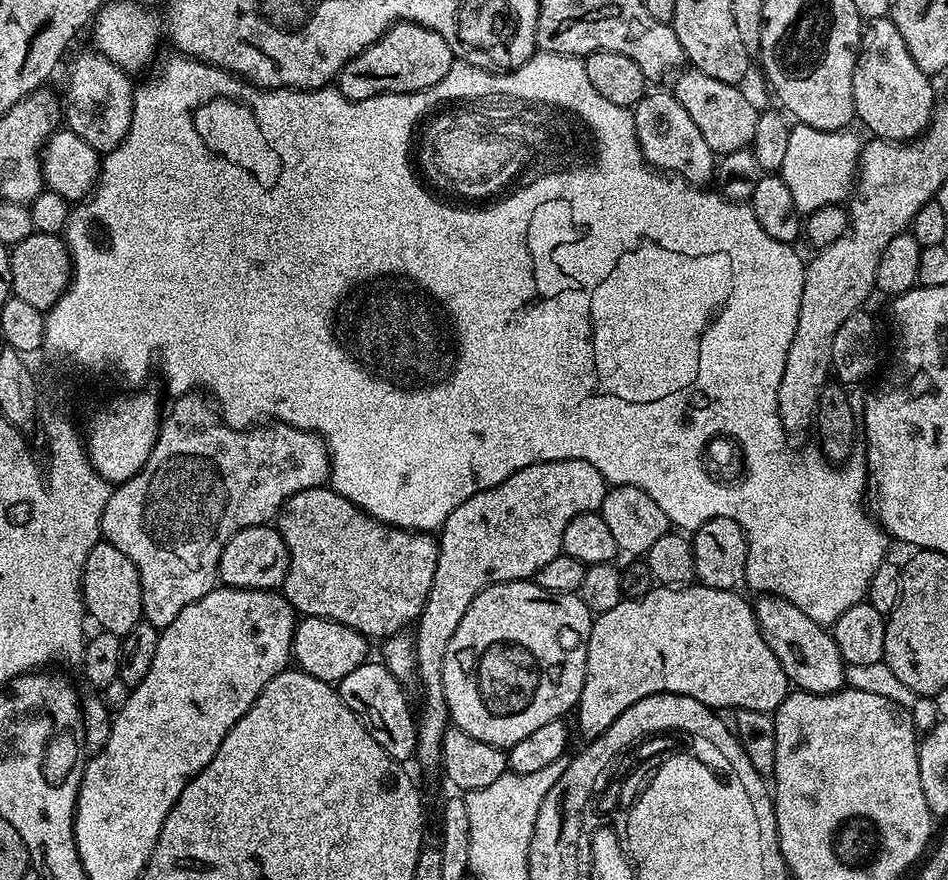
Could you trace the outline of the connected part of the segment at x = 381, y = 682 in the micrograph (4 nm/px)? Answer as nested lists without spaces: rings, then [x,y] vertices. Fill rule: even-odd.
[[[365,662],[358,670],[350,670],[346,678],[338,682],[338,691],[342,702],[354,710],[359,720],[364,721],[368,732],[395,760],[411,761],[416,754],[416,716],[414,708],[408,705],[405,685],[390,674],[390,670],[382,662]]]

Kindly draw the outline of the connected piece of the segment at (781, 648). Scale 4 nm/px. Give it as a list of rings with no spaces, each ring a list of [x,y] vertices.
[[[760,594],[755,599],[754,611],[762,638],[766,646],[774,650],[774,658],[778,658],[782,670],[797,689],[826,694],[845,687],[846,665],[831,631],[825,625],[814,622],[814,618],[802,614],[802,610],[789,600],[775,594]]]

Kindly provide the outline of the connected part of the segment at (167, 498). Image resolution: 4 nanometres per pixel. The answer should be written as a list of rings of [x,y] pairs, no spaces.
[[[185,394],[171,401],[172,413],[160,421],[156,444],[150,450],[150,458],[146,458],[146,466],[125,484],[113,487],[100,523],[103,539],[118,546],[134,562],[142,582],[143,619],[157,630],[170,626],[190,602],[198,602],[198,598],[217,587],[222,550],[238,530],[268,524],[294,493],[327,485],[332,471],[328,443],[320,433],[279,422],[247,430],[231,428],[201,396]]]

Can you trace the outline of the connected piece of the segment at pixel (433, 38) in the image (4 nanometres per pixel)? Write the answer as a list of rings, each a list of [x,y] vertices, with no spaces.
[[[393,24],[366,50],[346,62],[338,77],[340,93],[351,100],[365,100],[387,92],[421,92],[446,78],[454,57],[446,38],[421,24]]]

